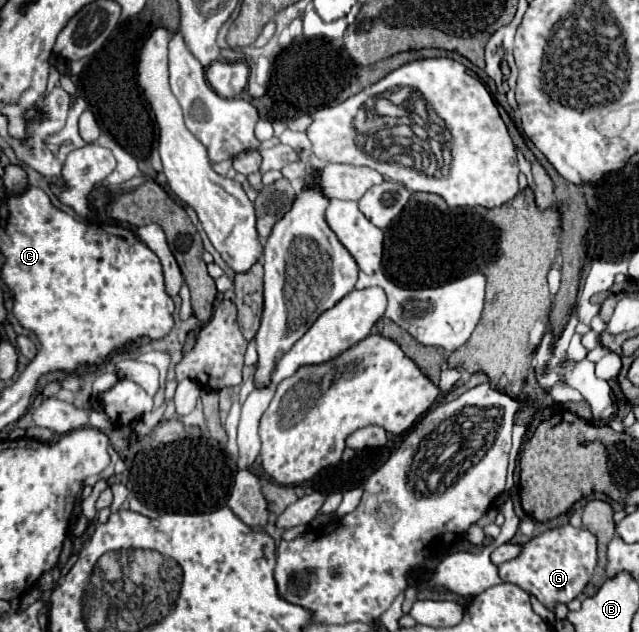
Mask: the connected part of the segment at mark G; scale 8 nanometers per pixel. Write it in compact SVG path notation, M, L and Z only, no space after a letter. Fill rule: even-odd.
M567 524L567 526L547 530L535 538L531 538L523 546L523 552L517 558L503 562L499 566L499 576L503 582L517 584L523 590L527 590L529 594L537 596L537 600L545 608L553 610L557 602L567 604L583 592L583 588L587 586L587 582L593 576L595 564L597 564L595 536L585 528L573 528Z

